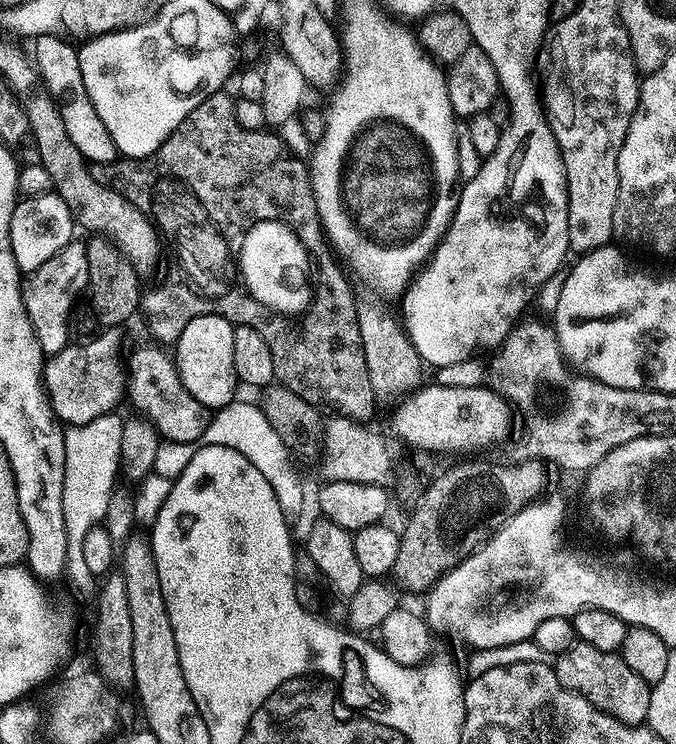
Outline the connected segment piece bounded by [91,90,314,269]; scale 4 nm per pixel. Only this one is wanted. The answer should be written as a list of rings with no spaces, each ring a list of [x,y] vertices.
[[[221,90],[210,94],[210,98],[206,98],[191,110],[166,140],[149,154],[150,162],[146,162],[146,157],[117,158],[112,163],[91,165],[92,176],[99,184],[104,184],[110,190],[125,196],[139,212],[142,212],[142,206],[139,204],[152,208],[152,192],[160,192],[160,188],[172,188],[176,180],[184,180],[184,188],[192,188],[192,196],[200,196],[200,216],[192,216],[192,224],[188,224],[188,228],[180,224],[180,228],[168,228],[168,233],[163,236],[165,241],[176,240],[174,256],[179,259],[181,269],[194,264],[192,260],[214,260],[210,258],[214,254],[212,248],[224,248],[222,236],[218,232],[222,224],[234,224],[224,228],[226,234],[236,232],[230,228],[240,228],[240,233],[246,235],[260,220],[281,220],[292,226],[295,225],[296,212],[300,216],[310,217],[314,212],[309,200],[309,165],[292,156],[291,150],[272,133],[275,131],[243,129],[236,121],[234,100],[226,93],[227,91]]]

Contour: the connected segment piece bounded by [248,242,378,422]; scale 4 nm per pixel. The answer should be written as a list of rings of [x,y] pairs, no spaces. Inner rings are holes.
[[[321,242],[316,252],[314,248],[314,260],[315,263],[316,260],[320,263],[318,295],[313,299],[307,312],[299,318],[289,318],[273,311],[271,314],[250,314],[248,325],[258,330],[258,334],[262,334],[262,338],[266,341],[266,346],[270,346],[270,354],[274,357],[276,380],[294,390],[298,398],[310,402],[321,410],[329,408],[329,413],[346,416],[349,420],[371,421],[370,418],[378,407],[378,401],[376,391],[370,386],[370,370],[366,370],[366,354],[362,350],[362,338],[356,317],[358,300],[352,297],[352,288],[348,285],[349,277],[345,269],[334,259],[333,249],[327,243]]]

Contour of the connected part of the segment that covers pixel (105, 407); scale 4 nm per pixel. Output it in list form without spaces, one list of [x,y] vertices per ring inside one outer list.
[[[108,326],[97,334],[93,340],[88,340],[85,344],[69,343],[58,354],[47,357],[44,365],[44,388],[48,392],[48,401],[52,404],[52,409],[57,420],[65,425],[85,424],[94,422],[94,418],[108,416],[123,401],[126,396],[126,356],[124,352],[124,336],[119,327]]]

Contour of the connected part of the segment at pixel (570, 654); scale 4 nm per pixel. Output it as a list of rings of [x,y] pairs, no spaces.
[[[576,642],[571,648],[557,655],[554,660],[556,677],[562,686],[582,694],[598,710],[610,714],[618,722],[629,726],[640,726],[648,719],[652,685],[647,684],[621,656],[606,650],[594,650],[594,646]]]

